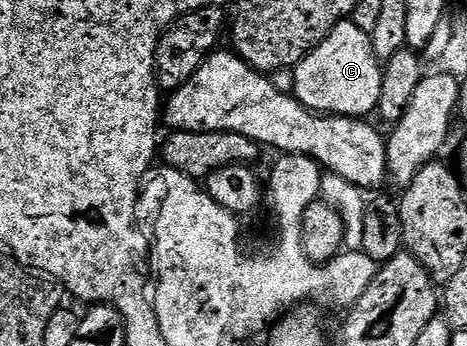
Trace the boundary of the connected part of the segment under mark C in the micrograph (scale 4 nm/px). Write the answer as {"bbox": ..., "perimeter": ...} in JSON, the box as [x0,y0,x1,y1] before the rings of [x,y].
{"bbox":[290,18,383,118],"perimeter":[[[349,18],[338,21],[320,45],[300,59],[291,73],[290,92],[309,112],[321,116],[368,118],[376,112],[378,98],[382,98],[383,73],[381,61],[372,50],[371,35],[360,30]]]}

